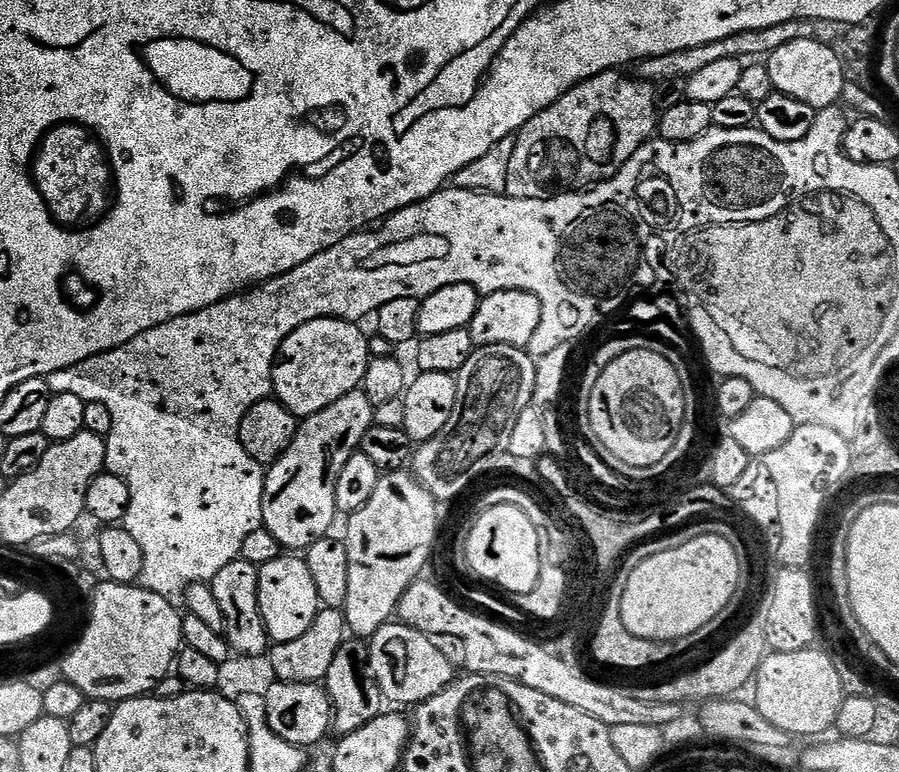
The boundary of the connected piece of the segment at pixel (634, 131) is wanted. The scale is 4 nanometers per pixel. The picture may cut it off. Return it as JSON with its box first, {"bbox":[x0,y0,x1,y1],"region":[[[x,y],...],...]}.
{"bbox":[506,70,658,200],"region":[[[620,70],[603,72],[575,84],[558,102],[542,110],[516,136],[510,174],[506,176],[506,193],[514,198],[547,200],[565,192],[583,192],[611,180],[630,162],[633,154],[649,140],[658,128],[656,88],[649,81],[623,76]]]}

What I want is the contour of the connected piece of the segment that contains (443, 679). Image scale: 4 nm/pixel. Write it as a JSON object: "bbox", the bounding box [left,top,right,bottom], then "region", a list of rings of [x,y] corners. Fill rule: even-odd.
{"bbox":[366,622,458,706],"region":[[[399,622],[384,624],[372,635],[366,667],[385,701],[415,706],[429,700],[457,679],[458,671],[451,658],[436,644],[439,643],[433,637]]]}

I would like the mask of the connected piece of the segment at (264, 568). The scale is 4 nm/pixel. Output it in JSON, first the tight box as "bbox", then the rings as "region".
{"bbox":[258,554,322,644],"region":[[[281,554],[274,562],[259,565],[258,606],[272,644],[294,642],[299,638],[322,607],[318,590],[314,586],[314,577],[303,558],[296,554]]]}

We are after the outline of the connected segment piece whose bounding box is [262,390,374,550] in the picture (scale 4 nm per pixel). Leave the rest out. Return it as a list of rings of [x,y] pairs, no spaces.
[[[363,390],[346,394],[338,398],[338,402],[326,406],[326,410],[318,410],[318,414],[305,416],[299,421],[294,442],[290,442],[290,446],[276,459],[276,463],[267,469],[264,477],[262,527],[270,530],[274,538],[278,538],[281,549],[307,550],[314,542],[333,531],[332,523],[338,519],[334,498],[338,474],[342,474],[342,466],[346,466],[346,462],[350,462],[350,458],[358,451],[362,434],[366,434],[366,430],[370,430],[373,423],[374,409]]]

